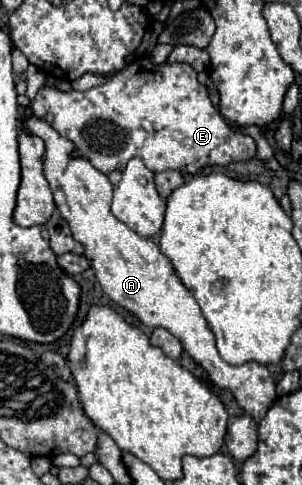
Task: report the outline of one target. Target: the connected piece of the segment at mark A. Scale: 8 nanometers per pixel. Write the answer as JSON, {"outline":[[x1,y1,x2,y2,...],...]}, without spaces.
{"outline":[[22,112,20,120,26,132,34,132,34,136,44,140,44,176,54,194,56,208,70,224,74,240,86,248,86,258,90,260,104,294,118,306,138,316,144,326,166,328,172,332,182,342,184,350,210,374,218,388,228,388,236,402,254,420,262,420,270,410,270,404,276,400,276,382,270,374,269,365,246,362,244,366,232,366,224,362,216,350,214,336,208,334,208,324,200,312,200,306,196,304,192,292,186,290,176,276,170,260,150,238,138,236,110,212,112,184,108,176,98,172,84,156,76,156,74,144,60,136,44,120,38,120,34,114,26,112]]}

